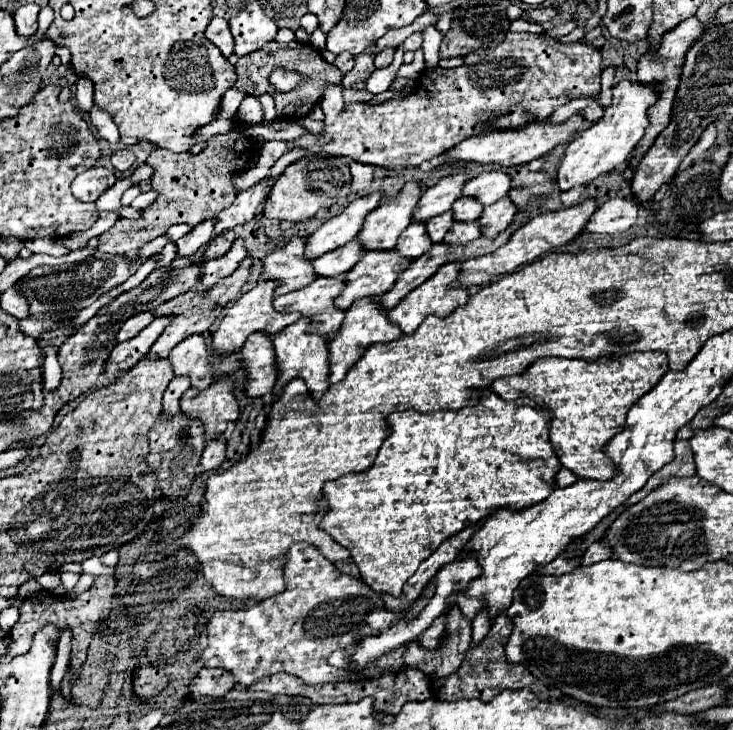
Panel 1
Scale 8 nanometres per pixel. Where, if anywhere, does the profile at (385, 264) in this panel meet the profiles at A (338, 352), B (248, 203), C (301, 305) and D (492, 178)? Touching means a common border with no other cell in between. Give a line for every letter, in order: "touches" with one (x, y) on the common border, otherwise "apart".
A: touches (360, 298)
B: apart
C: touches (340, 294)
D: apart

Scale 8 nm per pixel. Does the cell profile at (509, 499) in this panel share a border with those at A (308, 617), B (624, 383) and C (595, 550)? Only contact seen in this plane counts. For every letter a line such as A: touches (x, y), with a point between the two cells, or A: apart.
A: touches (368, 585)
B: touches (539, 406)
C: apart

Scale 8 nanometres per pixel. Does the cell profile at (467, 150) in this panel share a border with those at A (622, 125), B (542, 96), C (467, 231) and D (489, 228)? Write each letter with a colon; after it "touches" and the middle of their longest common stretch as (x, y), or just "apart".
A: touches (576, 134)
B: touches (500, 129)
C: apart
D: apart

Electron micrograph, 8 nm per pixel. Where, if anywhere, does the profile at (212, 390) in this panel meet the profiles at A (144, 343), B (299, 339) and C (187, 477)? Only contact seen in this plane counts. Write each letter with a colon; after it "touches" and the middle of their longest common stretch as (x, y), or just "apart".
A: apart
B: apart
C: touches (198, 419)

